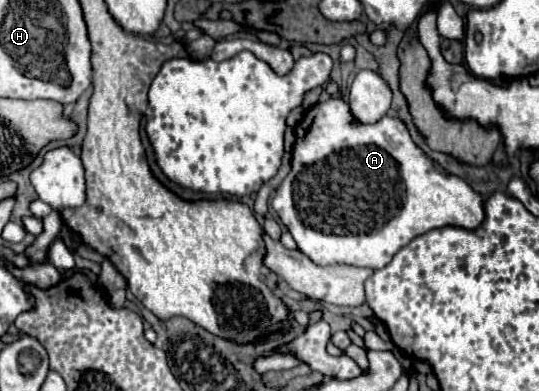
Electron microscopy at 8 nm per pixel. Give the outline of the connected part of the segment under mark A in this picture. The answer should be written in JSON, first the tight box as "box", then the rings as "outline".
{"box":[272,98,484,268],"outline":[[[328,98],[312,106],[300,120],[292,150],[292,170],[278,186],[272,208],[296,240],[298,248],[318,266],[352,264],[384,268],[392,256],[416,236],[434,228],[456,226],[476,230],[484,222],[484,198],[462,178],[448,174],[434,164],[410,138],[406,126],[390,116],[376,124],[358,124],[342,98]]]}

